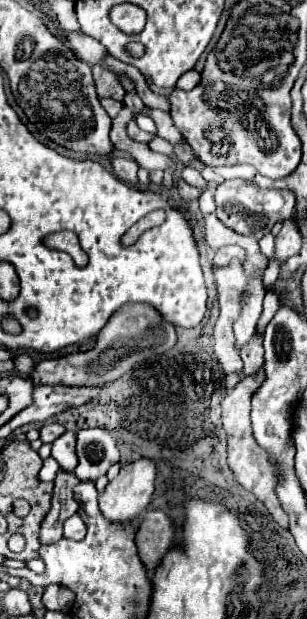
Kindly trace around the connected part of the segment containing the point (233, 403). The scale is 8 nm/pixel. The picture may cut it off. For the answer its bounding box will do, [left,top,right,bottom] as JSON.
[221,371,287,529]

